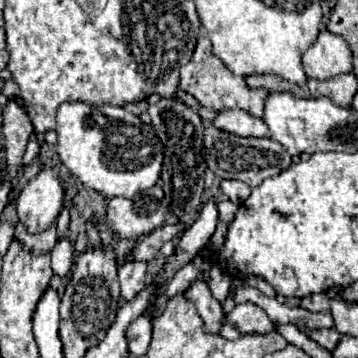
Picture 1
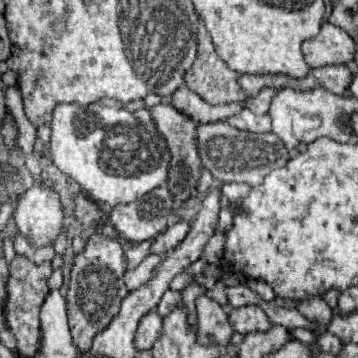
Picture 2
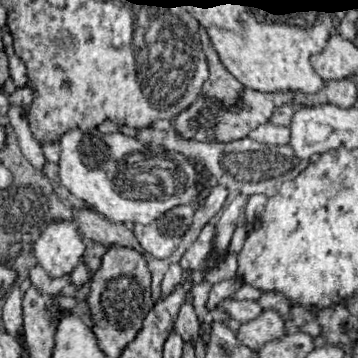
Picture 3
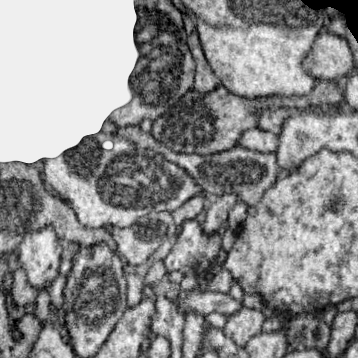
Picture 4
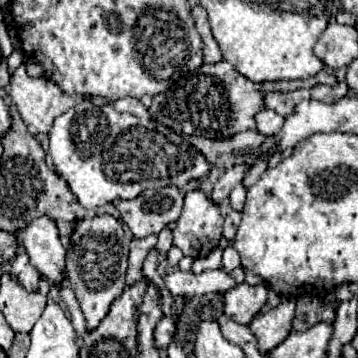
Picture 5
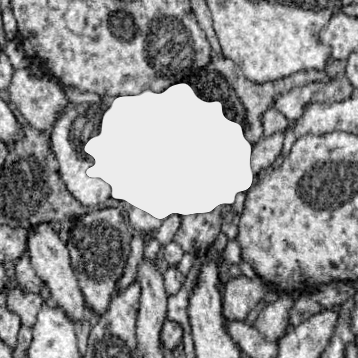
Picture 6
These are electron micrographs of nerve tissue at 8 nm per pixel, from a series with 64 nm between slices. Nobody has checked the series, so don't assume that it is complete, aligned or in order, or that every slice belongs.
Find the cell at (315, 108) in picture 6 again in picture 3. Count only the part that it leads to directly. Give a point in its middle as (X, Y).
(314, 130)

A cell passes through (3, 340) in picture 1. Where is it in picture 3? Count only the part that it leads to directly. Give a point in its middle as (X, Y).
(41, 319)

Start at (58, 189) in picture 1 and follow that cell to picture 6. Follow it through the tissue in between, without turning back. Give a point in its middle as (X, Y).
(49, 255)

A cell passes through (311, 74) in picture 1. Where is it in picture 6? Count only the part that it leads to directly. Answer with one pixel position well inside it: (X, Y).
(343, 32)

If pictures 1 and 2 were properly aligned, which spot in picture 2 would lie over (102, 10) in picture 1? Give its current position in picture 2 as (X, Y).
(101, 10)

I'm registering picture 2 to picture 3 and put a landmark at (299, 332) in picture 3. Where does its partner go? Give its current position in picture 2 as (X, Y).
(278, 320)

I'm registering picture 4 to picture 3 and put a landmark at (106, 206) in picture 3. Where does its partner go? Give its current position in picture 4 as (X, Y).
(86, 207)

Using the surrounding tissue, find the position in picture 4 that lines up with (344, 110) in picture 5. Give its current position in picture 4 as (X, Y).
(344, 127)

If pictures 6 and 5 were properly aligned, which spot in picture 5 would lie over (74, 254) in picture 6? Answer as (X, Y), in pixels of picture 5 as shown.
(72, 256)

